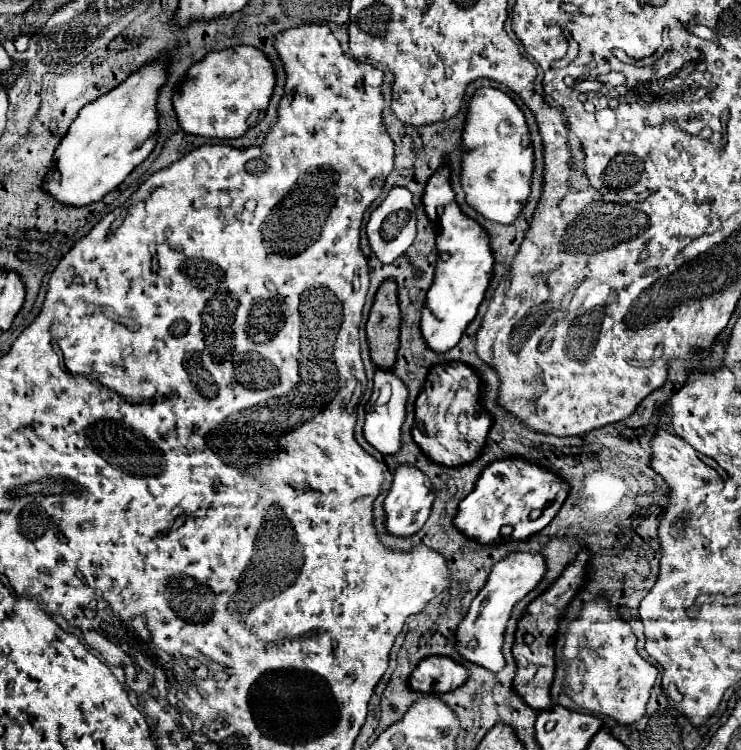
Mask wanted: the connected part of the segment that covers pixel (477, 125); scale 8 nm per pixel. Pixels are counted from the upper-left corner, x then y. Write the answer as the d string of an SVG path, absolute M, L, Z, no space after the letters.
M480 87L466 111L466 123L462 127L462 163L460 163L460 183L466 193L466 203L472 205L482 217L494 221L494 223L512 223L522 207L524 201L530 195L530 175L532 175L532 165L534 165L534 155L532 155L532 145L524 113L518 109L518 105L508 97L504 91L494 89L494 87Z

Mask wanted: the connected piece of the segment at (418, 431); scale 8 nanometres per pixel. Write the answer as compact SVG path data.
M464 363L434 365L416 399L416 419L412 437L422 445L424 455L444 467L472 463L486 443L492 419L480 405L480 379Z

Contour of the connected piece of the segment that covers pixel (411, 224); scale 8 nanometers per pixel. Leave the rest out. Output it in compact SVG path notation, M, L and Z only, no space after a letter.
M394 187L388 193L388 197L372 211L370 221L366 225L366 235L370 249L382 263L388 265L396 261L400 255L404 255L416 237L416 205L412 201L412 193L404 187Z

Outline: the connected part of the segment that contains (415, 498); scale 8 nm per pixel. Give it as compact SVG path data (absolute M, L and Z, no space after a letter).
M412 465L396 467L392 489L388 491L388 495L384 499L384 515L386 515L384 525L386 525L386 531L394 537L412 537L426 523L426 519L430 515L432 501L434 501L434 487L422 471L418 471Z

